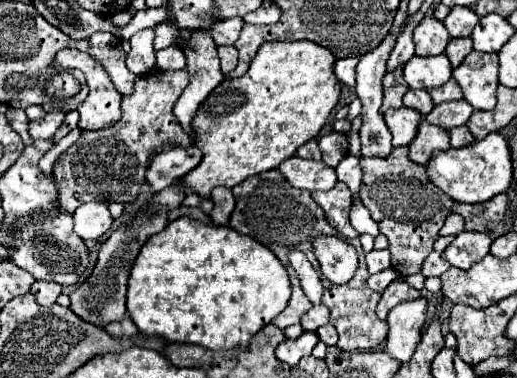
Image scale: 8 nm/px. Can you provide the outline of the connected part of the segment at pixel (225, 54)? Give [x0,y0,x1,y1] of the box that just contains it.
[217,47,237,75]

